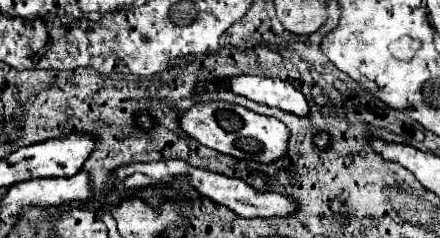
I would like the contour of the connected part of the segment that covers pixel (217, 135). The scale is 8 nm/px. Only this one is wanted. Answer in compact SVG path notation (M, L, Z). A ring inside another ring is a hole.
M213 101L213 103L201 103L193 105L189 111L185 111L179 119L181 129L191 135L195 141L199 141L205 147L211 147L219 153L231 155L239 161L257 161L257 163L273 163L287 155L289 147L289 129L279 119L257 115L241 105L225 103L225 101Z

